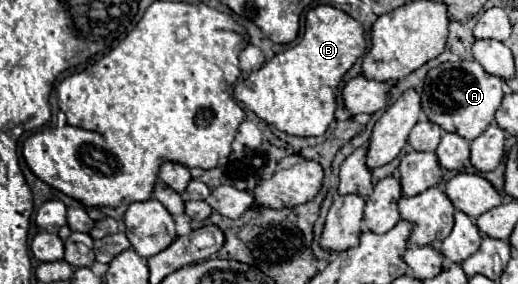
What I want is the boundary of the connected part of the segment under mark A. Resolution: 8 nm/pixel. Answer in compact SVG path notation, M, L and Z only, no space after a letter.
M476 60L444 62L436 68L430 68L426 74L426 82L420 94L422 112L432 124L438 124L446 132L456 132L458 136L472 142L494 120L494 112L500 108L502 102L502 84L502 78L486 74Z

